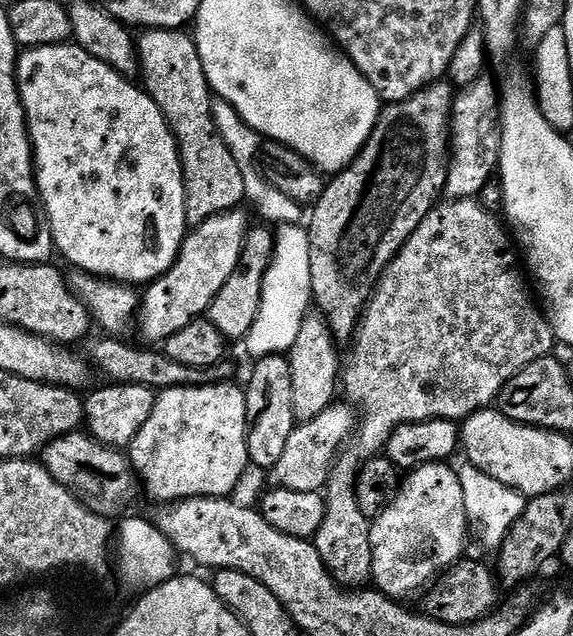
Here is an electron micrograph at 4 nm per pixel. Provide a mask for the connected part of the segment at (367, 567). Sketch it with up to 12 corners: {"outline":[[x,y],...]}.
{"outline":[[474,198],[431,207],[340,376],[366,411],[314,549],[372,580],[358,474],[402,424],[462,422],[551,355],[519,253]]}

